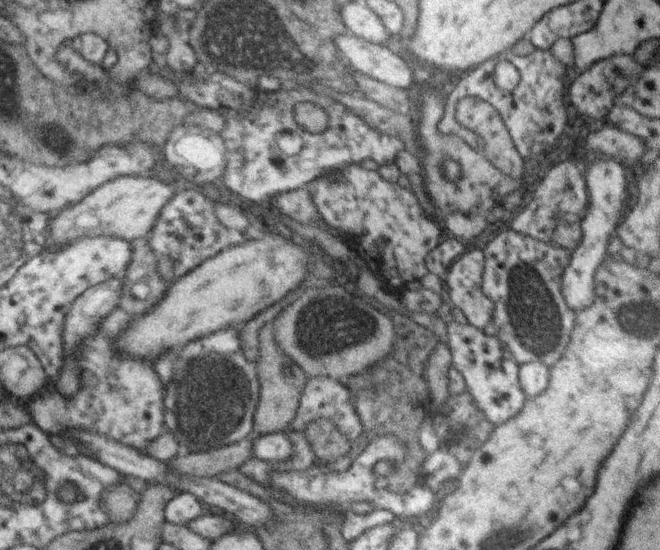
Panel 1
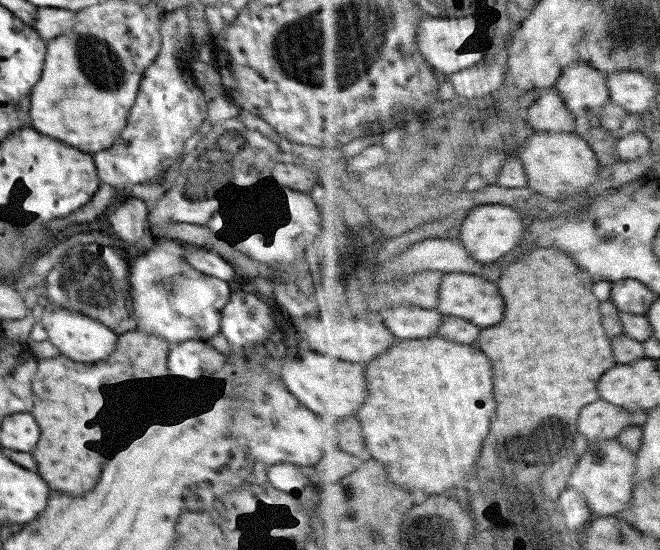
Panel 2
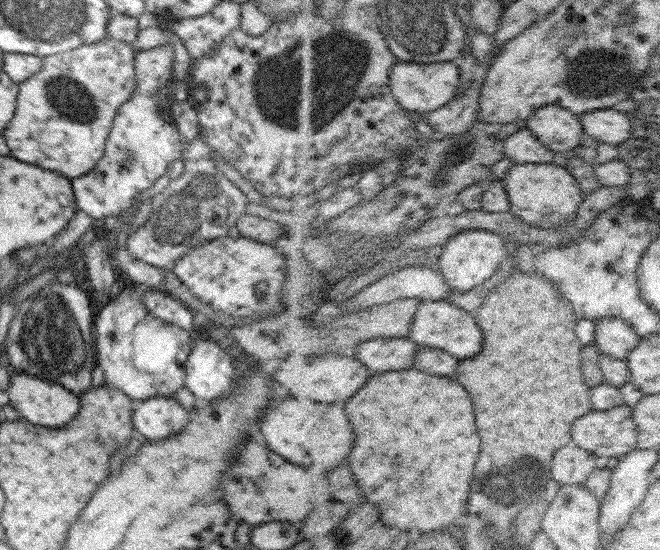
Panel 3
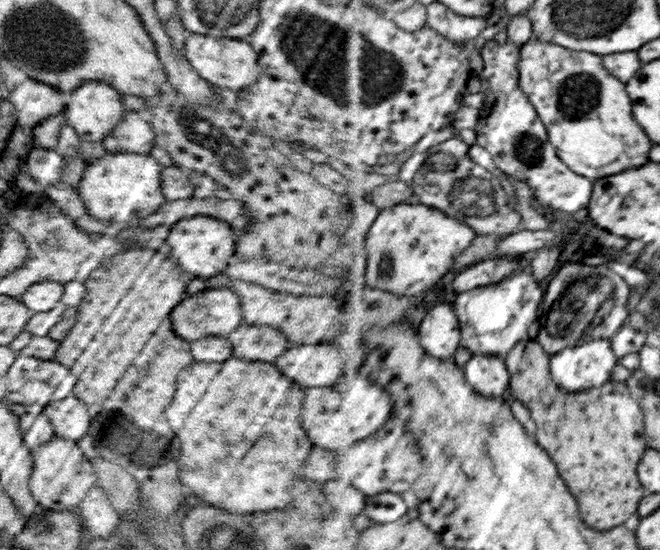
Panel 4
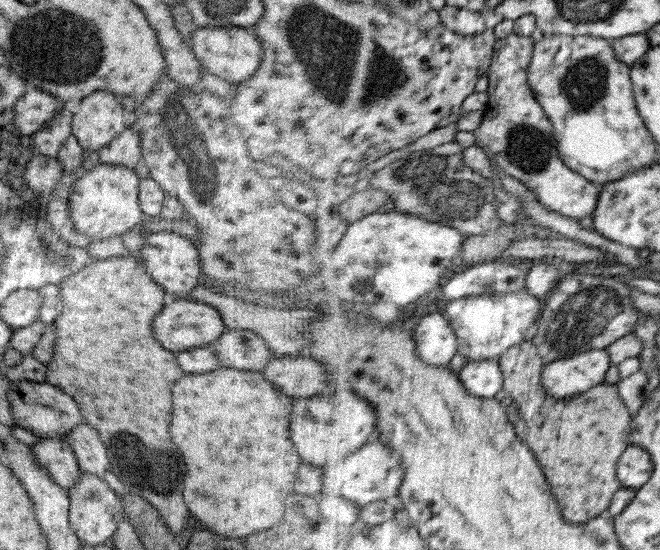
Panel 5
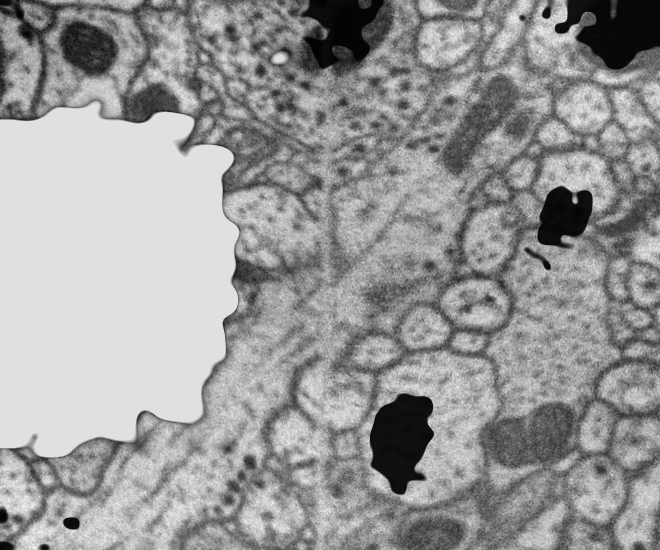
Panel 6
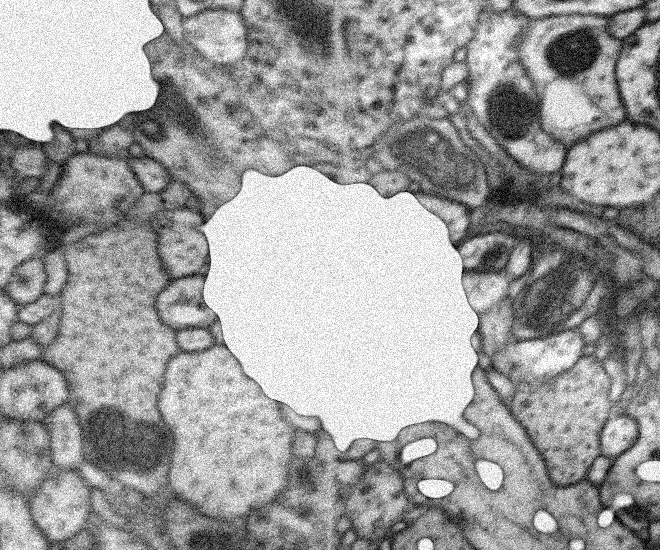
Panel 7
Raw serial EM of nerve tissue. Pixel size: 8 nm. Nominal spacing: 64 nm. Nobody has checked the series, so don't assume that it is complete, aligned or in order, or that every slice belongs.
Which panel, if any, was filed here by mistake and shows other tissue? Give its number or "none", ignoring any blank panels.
1

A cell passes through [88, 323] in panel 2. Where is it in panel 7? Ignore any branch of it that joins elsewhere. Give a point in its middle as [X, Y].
[534, 362]

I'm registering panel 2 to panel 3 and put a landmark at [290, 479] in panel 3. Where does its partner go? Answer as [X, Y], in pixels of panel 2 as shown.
[304, 424]

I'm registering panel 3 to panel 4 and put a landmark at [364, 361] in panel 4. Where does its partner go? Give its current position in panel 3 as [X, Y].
[288, 386]

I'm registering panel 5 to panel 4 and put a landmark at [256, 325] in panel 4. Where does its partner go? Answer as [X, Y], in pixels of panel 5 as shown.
[240, 333]

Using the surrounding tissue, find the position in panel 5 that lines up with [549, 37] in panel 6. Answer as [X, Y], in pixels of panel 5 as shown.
[133, 49]

